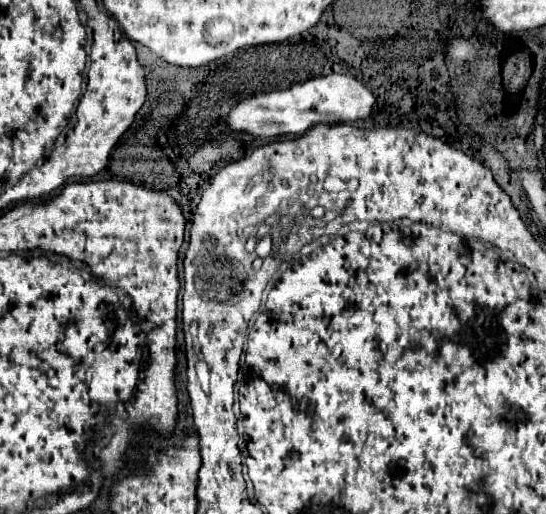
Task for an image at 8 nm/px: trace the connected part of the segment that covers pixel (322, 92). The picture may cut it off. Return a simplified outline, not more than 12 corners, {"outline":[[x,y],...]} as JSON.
{"outline":[[332,73],[240,101],[226,121],[256,137],[364,119],[376,97]]}

